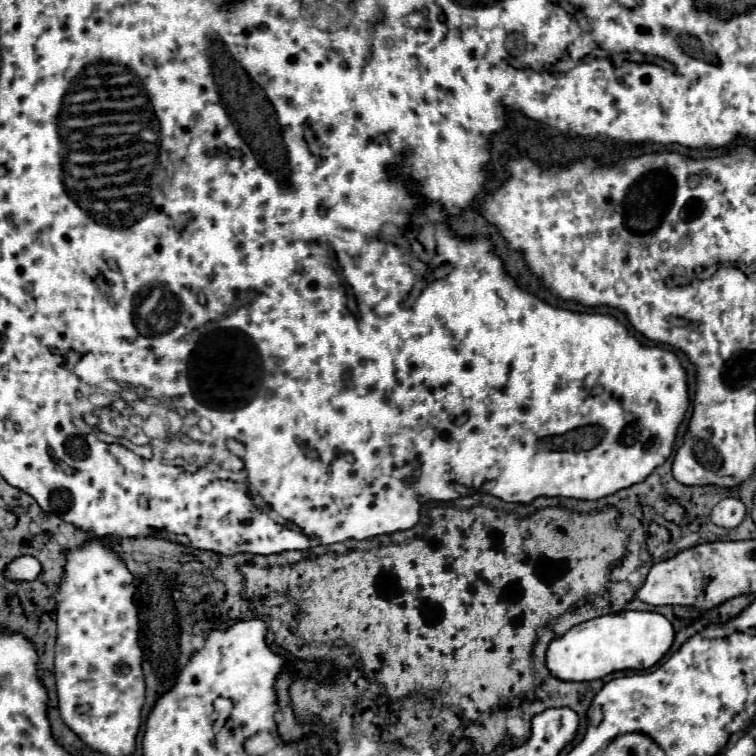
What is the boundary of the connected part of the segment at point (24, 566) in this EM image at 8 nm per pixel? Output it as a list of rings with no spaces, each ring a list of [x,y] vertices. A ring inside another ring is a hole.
[[[17,557],[7,565],[7,577],[11,581],[33,581],[41,573],[41,563],[35,557]]]

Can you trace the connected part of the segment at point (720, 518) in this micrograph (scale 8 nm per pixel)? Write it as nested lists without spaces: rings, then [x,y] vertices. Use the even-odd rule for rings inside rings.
[[[721,499],[713,511],[711,511],[711,521],[719,527],[727,527],[733,529],[737,527],[741,521],[745,519],[745,505],[741,499]]]

